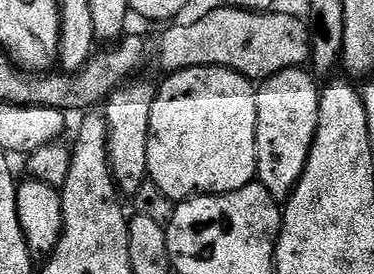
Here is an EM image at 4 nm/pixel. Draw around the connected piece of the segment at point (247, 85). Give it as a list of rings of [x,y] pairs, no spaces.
[[[194,67],[177,71],[166,76],[167,80],[158,84],[156,99],[153,101],[152,113],[149,116],[148,139],[148,169],[149,179],[157,185],[165,196],[174,201],[194,199],[196,195],[224,195],[233,193],[245,185],[256,182],[257,179],[257,149],[255,138],[257,137],[257,87],[252,80],[238,75],[236,71],[230,71],[224,67]]]

